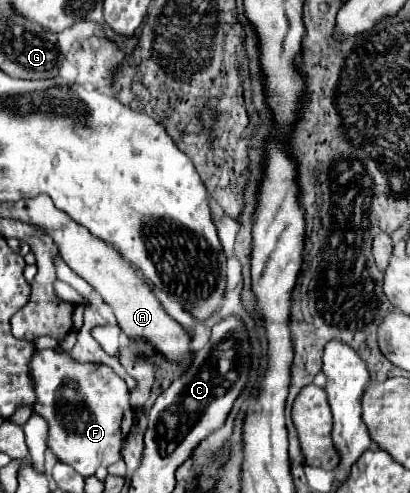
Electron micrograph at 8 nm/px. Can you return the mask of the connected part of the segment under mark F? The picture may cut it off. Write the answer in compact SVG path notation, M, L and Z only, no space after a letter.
M42 349L30 361L30 371L36 389L34 411L48 421L48 447L62 463L70 465L82 477L94 475L94 471L102 467L110 467L120 461L120 447L124 447L124 435L132 429L136 411L130 405L130 391L120 375L116 375L110 367L102 363L78 363L66 351Z

